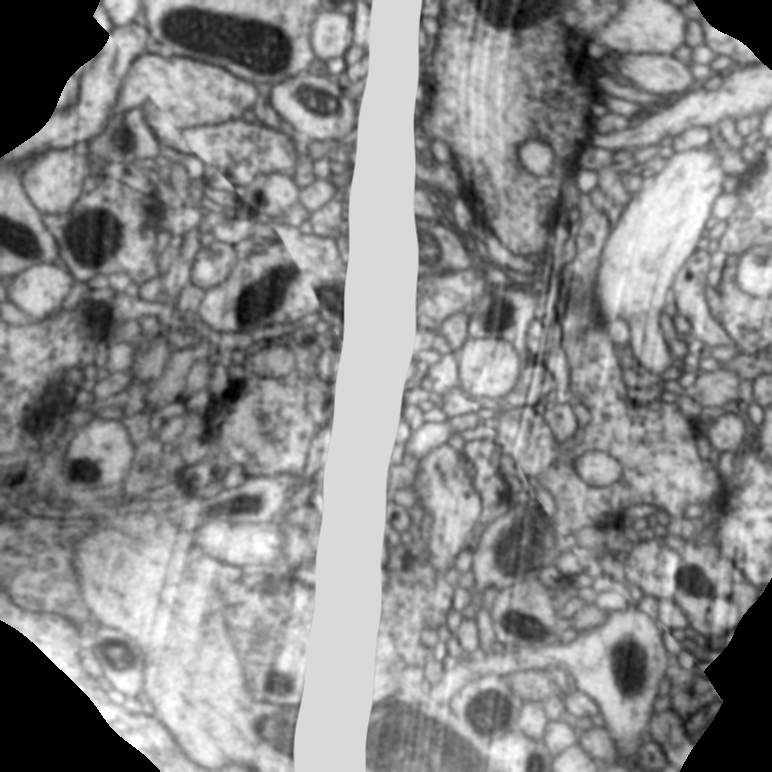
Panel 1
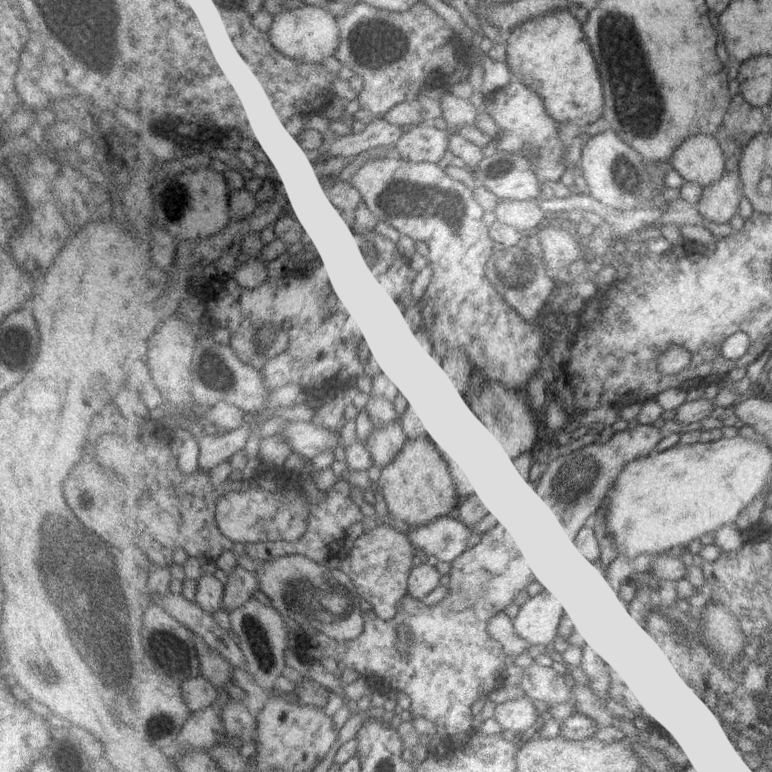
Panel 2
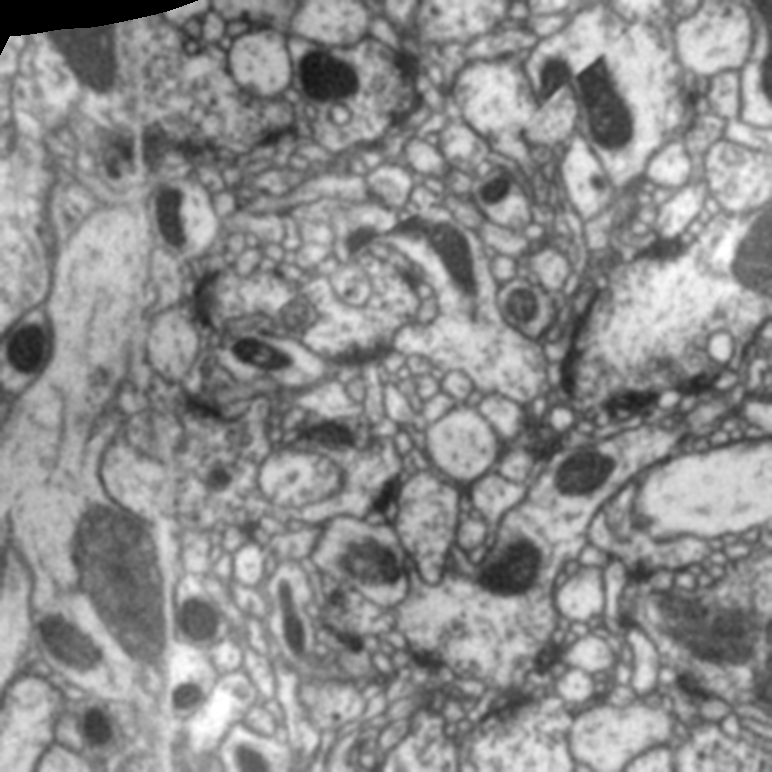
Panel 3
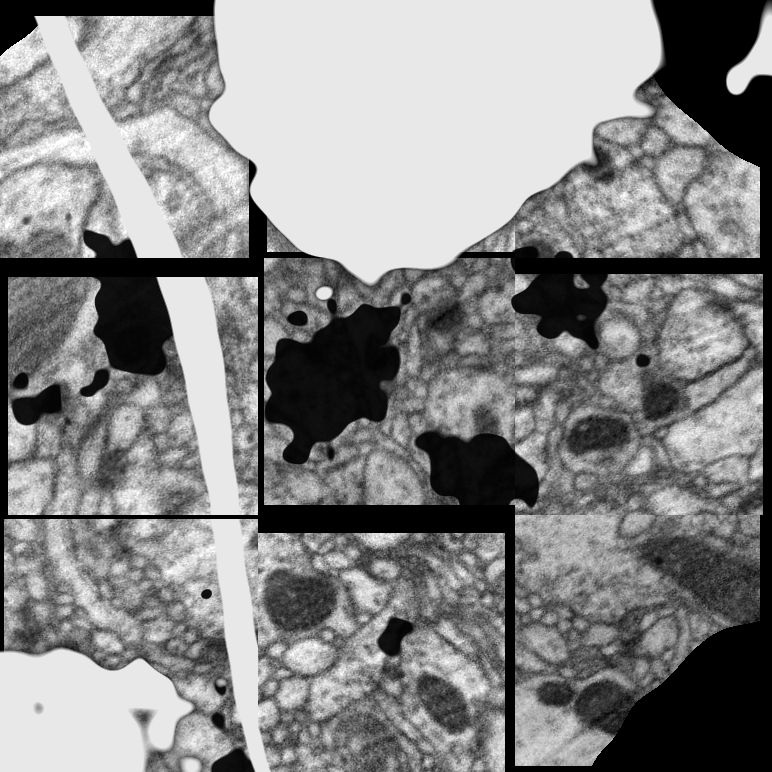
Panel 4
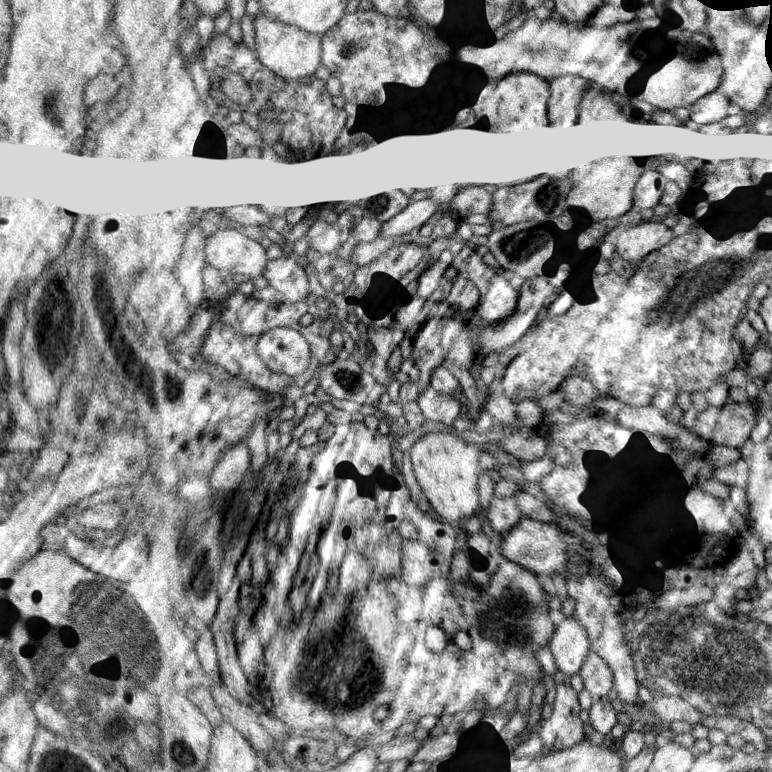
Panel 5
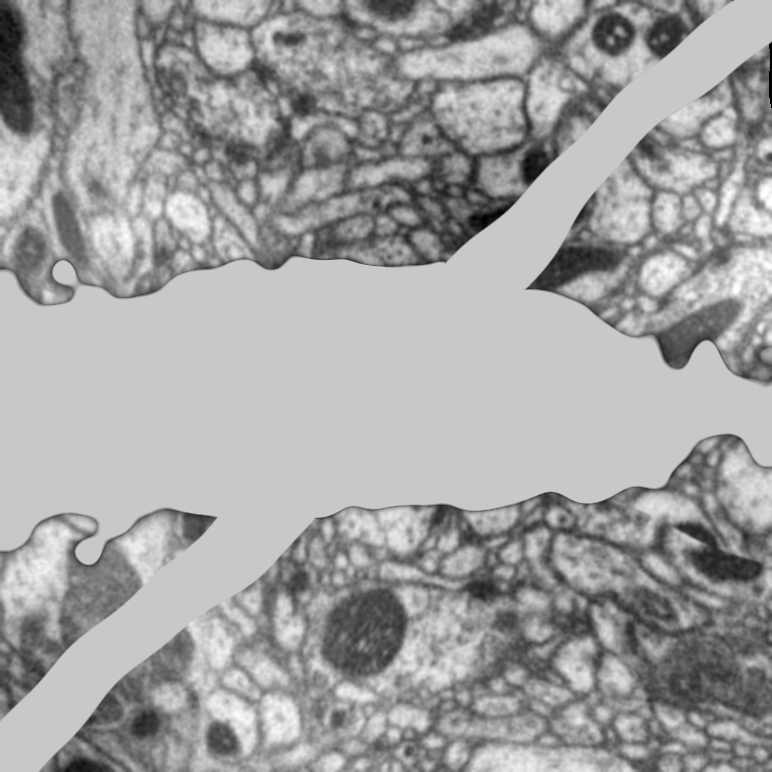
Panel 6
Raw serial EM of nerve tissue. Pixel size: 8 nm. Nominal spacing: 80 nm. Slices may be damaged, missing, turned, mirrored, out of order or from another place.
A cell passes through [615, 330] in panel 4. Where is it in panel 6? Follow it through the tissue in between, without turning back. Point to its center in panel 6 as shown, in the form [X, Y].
[458, 169]

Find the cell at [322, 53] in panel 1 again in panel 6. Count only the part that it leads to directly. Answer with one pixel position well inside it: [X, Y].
[667, 207]

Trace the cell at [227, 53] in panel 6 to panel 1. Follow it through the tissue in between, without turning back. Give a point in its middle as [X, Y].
[39, 291]

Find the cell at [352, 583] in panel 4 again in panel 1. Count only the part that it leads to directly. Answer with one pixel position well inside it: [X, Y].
[535, 383]

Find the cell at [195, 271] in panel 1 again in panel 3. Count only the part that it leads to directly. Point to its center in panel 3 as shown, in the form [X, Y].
[389, 183]

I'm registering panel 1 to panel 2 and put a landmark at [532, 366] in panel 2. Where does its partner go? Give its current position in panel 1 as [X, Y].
[494, 275]

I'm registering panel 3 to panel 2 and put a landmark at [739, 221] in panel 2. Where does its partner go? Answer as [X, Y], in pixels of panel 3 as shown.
[702, 221]

